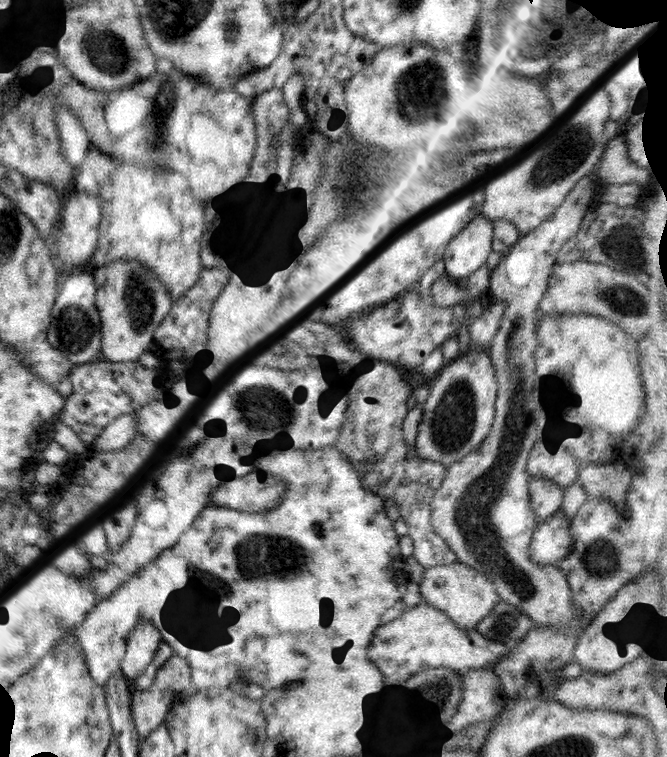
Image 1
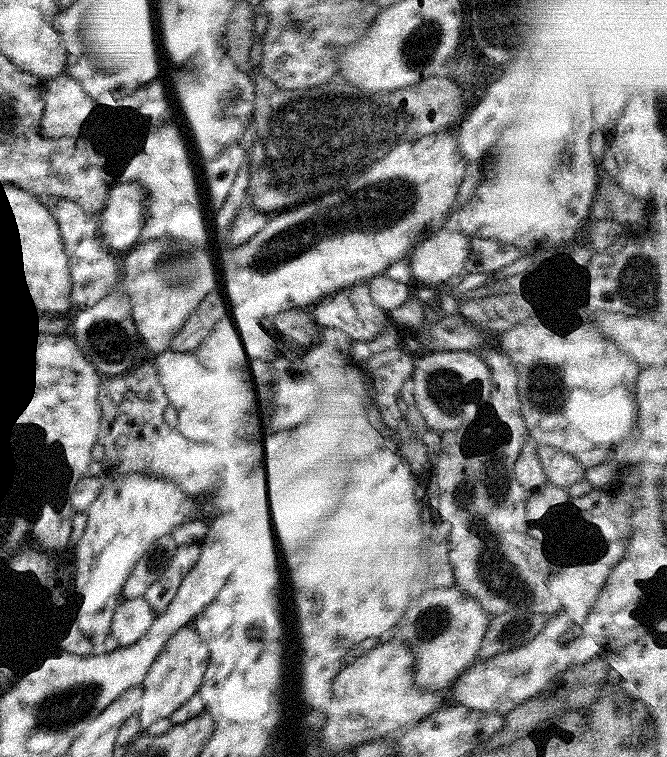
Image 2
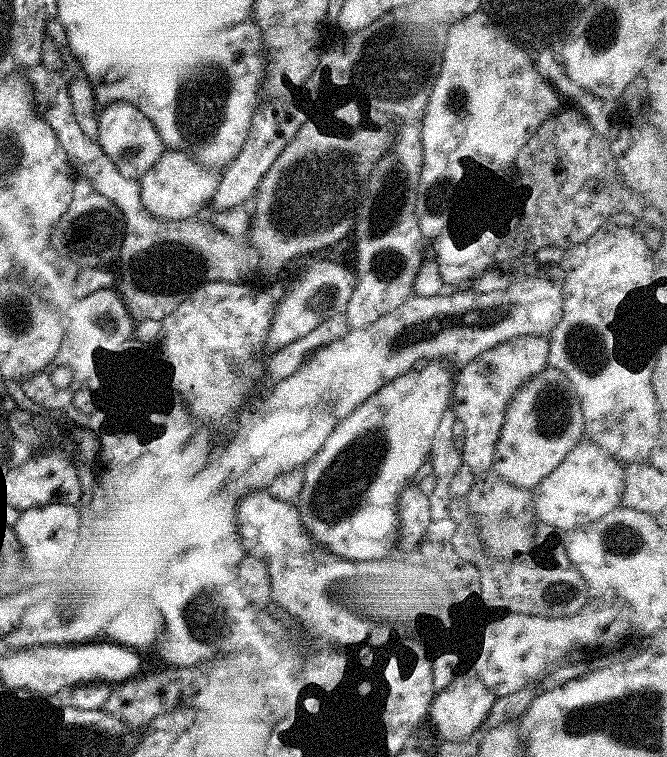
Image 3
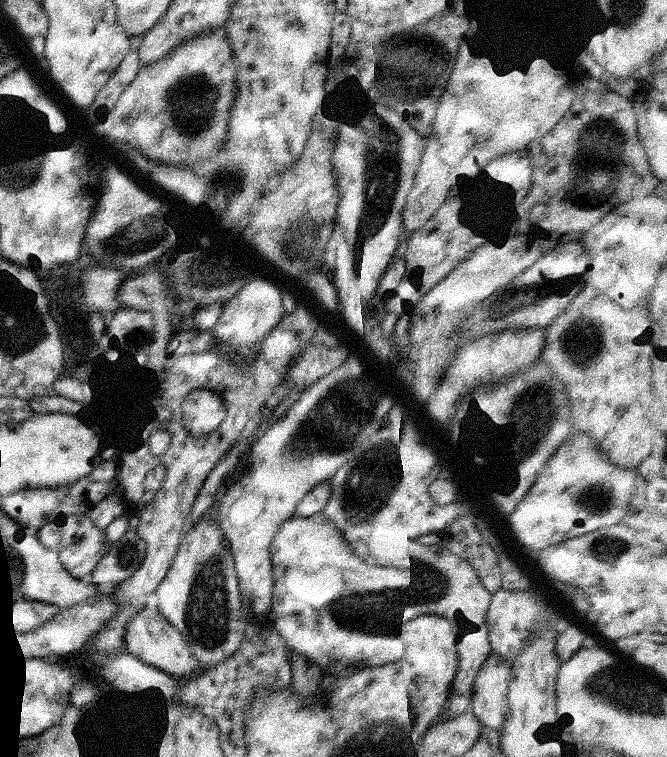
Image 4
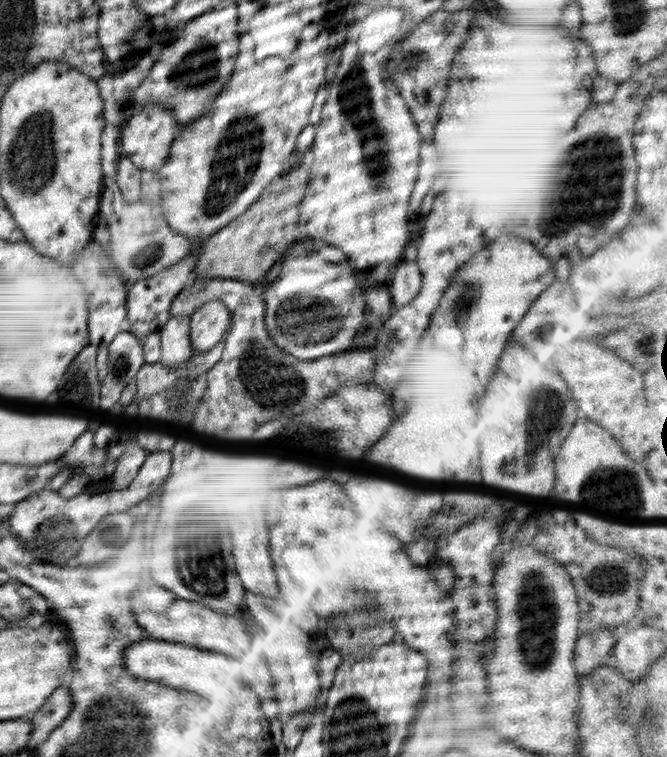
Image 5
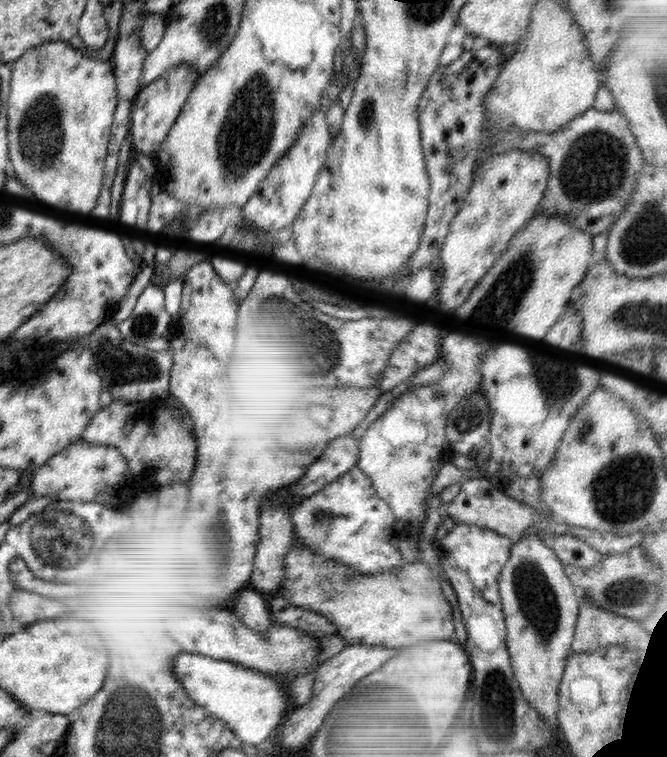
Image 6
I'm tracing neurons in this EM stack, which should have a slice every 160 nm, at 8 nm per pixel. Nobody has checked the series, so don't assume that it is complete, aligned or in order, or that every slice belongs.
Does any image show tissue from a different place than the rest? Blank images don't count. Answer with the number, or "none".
none

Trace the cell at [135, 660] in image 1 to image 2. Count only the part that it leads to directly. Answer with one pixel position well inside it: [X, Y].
[176, 675]

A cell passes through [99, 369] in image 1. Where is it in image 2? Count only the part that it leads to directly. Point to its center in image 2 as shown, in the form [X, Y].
[133, 431]

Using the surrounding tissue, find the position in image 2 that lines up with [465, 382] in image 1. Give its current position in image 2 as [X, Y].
[443, 372]

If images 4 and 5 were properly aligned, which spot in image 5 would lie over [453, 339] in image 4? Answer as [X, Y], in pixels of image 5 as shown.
[479, 359]

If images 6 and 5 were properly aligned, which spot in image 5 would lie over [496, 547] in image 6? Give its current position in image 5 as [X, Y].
[495, 537]

